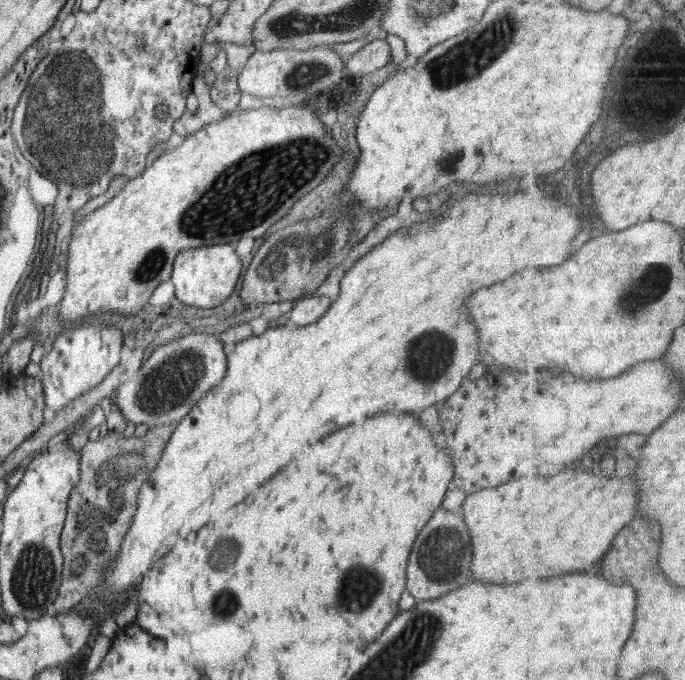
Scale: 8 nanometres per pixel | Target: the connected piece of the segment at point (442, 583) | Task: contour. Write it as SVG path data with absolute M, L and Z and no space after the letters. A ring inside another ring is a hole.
M440 506L434 511L434 516L432 516L432 520L428 522L426 528L420 530L412 546L406 571L408 577L408 580L406 580L406 590L414 596L417 602L440 598L440 596L444 596L447 592L456 590L456 588L462 586L462 584L456 584L456 578L458 578L458 582L462 582L462 580L464 580L464 574L468 576L468 564L470 564L470 562L464 562L464 560L462 560L462 558L469 556L468 533L462 529L464 527L463 517L460 516L458 511L452 512Z

